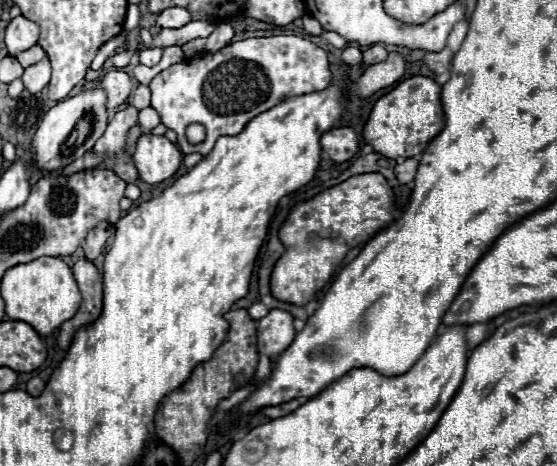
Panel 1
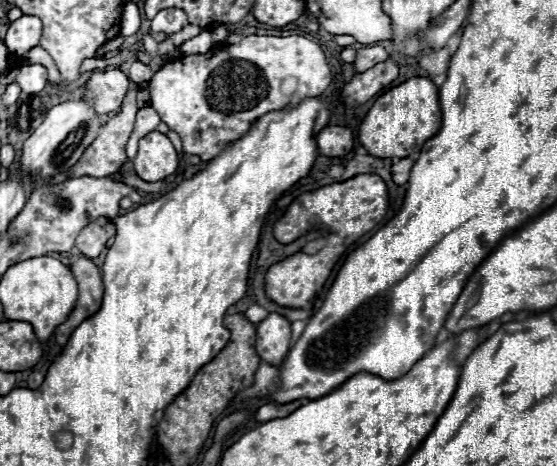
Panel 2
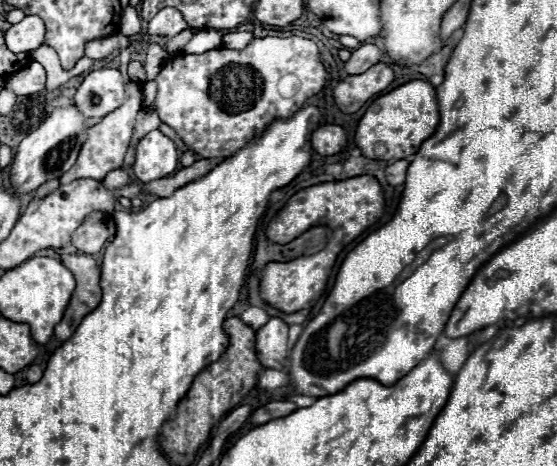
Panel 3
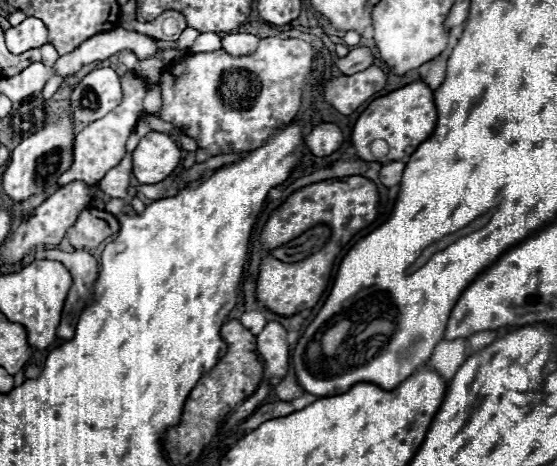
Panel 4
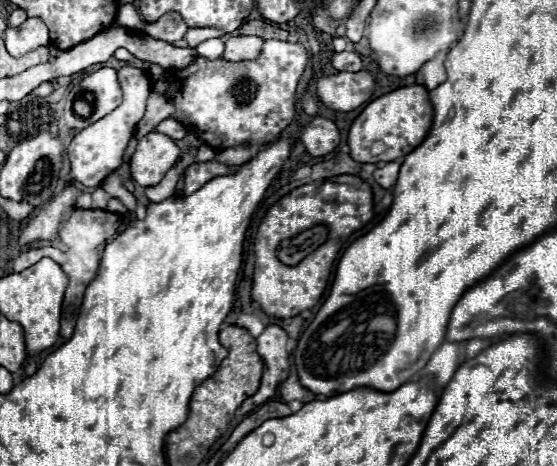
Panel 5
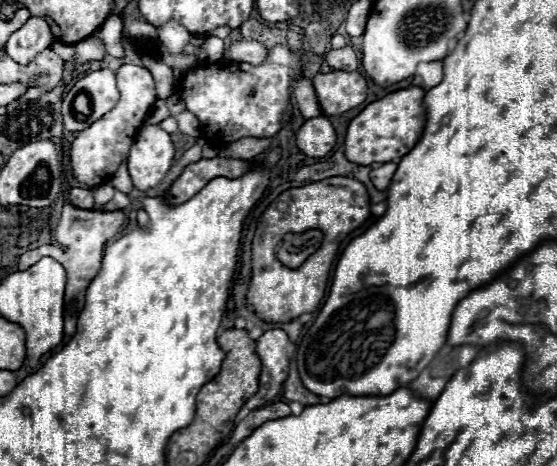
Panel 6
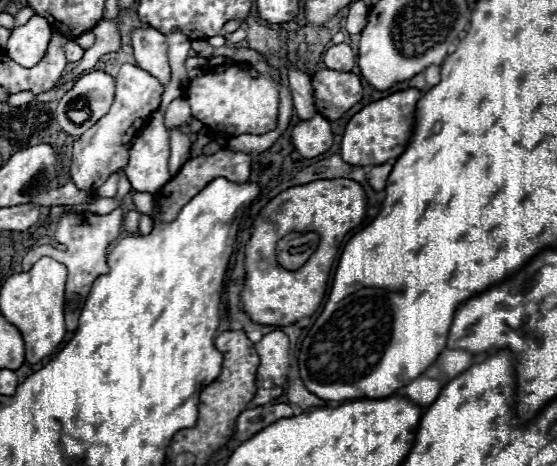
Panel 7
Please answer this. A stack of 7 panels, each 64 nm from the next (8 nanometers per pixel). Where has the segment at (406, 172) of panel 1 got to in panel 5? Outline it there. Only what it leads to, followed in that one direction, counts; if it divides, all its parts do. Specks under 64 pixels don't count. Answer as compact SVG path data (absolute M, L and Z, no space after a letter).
M394 160L394 162L384 164L382 168L378 168L378 170L374 172L376 182L378 182L382 188L392 188L392 186L396 184L396 178L398 178L398 172L400 172L400 166L402 166L402 160Z

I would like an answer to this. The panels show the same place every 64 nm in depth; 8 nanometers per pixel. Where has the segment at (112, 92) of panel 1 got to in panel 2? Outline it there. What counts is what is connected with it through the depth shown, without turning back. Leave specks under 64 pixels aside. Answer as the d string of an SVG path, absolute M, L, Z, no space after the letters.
M94 70L86 84L84 98L94 106L98 114L118 110L130 90L130 78L120 70Z

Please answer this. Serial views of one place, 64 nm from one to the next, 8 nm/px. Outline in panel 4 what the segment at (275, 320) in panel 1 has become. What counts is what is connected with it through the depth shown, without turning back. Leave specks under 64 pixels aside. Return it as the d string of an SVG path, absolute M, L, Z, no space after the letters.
M268 322L258 334L258 356L264 362L264 380L274 376L286 376L288 372L288 342L286 328L278 322Z

